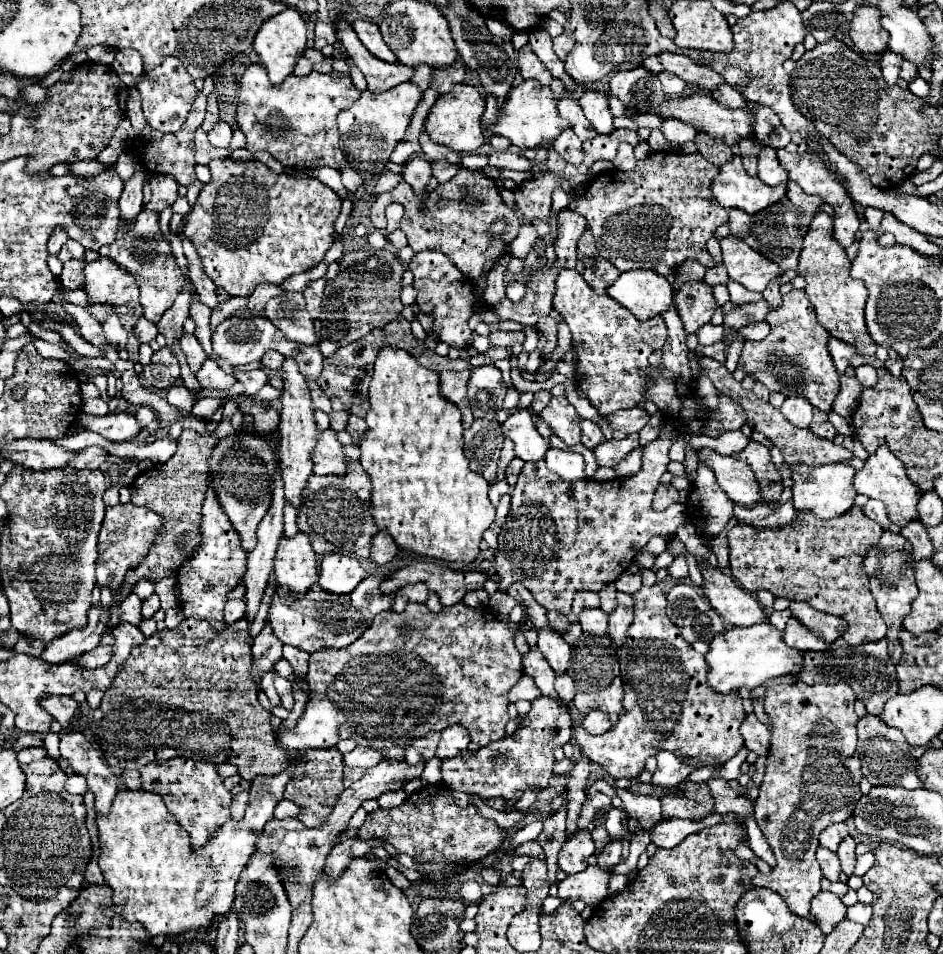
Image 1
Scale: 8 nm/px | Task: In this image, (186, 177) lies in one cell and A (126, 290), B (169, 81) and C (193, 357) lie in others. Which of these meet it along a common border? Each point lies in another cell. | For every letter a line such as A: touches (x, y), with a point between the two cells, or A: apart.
A: apart
B: touches (186, 116)
C: apart

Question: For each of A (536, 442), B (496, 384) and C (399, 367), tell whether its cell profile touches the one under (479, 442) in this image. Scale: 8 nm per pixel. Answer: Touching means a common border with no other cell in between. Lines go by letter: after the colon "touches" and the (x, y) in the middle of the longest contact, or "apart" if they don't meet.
A: touches (502, 430)
B: touches (485, 418)
C: touches (468, 464)

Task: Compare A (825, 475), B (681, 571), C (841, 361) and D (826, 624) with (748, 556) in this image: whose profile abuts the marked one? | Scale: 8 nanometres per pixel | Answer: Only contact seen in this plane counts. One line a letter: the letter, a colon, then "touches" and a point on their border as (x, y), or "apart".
A: touches (826, 519)
B: apart
C: apart
D: touches (826, 613)

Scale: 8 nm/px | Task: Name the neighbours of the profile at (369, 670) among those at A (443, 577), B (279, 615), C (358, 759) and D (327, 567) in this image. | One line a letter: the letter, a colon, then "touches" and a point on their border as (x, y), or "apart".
A: touches (453, 604)
B: touches (352, 641)
C: touches (373, 749)
D: apart

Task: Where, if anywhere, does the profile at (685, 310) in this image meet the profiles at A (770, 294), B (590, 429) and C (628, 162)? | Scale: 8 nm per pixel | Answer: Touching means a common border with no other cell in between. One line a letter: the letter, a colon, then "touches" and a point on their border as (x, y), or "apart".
A: apart
B: apart
C: apart

